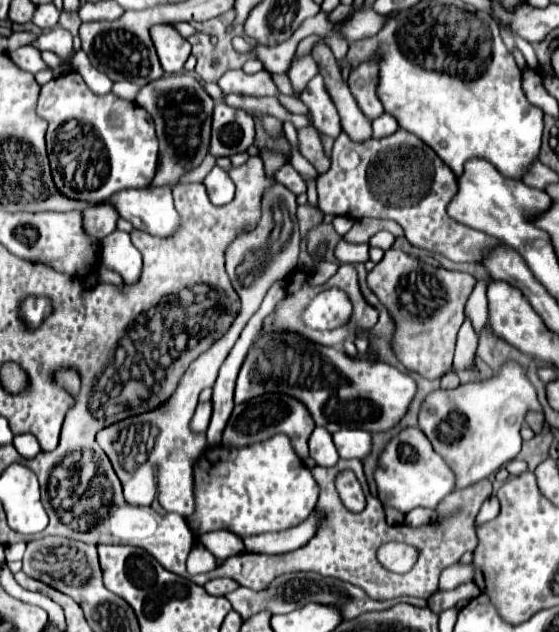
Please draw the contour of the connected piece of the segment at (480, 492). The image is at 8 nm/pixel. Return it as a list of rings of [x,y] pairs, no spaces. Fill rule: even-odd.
[[[340,459],[336,467],[314,467],[312,475],[320,485],[320,499],[318,505],[320,509],[326,511],[326,519],[322,523],[322,527],[318,529],[318,533],[308,541],[308,545],[292,551],[292,553],[282,553],[282,555],[260,555],[260,563],[258,563],[258,555],[254,553],[242,553],[240,557],[240,567],[242,573],[238,571],[238,579],[244,581],[246,587],[250,589],[264,589],[274,577],[276,577],[276,565],[278,565],[278,575],[282,573],[292,573],[292,571],[314,571],[320,573],[324,577],[336,577],[340,581],[352,583],[360,589],[364,589],[370,597],[384,601],[386,597],[398,597],[398,595],[410,595],[410,597],[422,597],[422,599],[430,599],[436,591],[438,591],[438,577],[440,573],[460,561],[460,557],[474,549],[478,545],[476,539],[476,531],[474,531],[474,519],[478,515],[478,509],[482,507],[482,503],[492,495],[492,483],[488,479],[482,479],[470,487],[458,489],[454,493],[450,493],[444,503],[438,505],[436,513],[454,513],[448,521],[440,521],[440,523],[428,523],[424,527],[408,527],[408,525],[388,525],[386,523],[386,515],[382,509],[382,503],[370,495],[368,491],[368,483],[366,483],[366,499],[368,505],[362,513],[352,513],[348,511],[342,501],[338,491],[334,489],[334,485],[330,481],[336,481],[336,475],[342,471],[354,471],[354,473],[364,473],[362,469],[362,461],[360,459]],[[390,541],[400,541],[400,543],[408,543],[412,547],[416,547],[420,551],[416,565],[400,575],[400,573],[392,573],[388,569],[384,569],[380,565],[380,561],[376,559],[376,551],[380,549],[380,545],[390,543]]]

